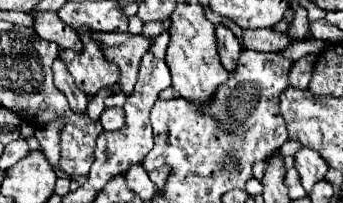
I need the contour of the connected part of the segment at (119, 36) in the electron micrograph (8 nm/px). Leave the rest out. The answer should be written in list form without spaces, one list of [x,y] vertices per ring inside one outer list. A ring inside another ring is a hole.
[[[94,33],[92,37],[100,41],[106,59],[118,65],[120,87],[126,95],[130,95],[138,77],[140,59],[150,49],[152,39],[144,35],[132,35],[132,33]]]

